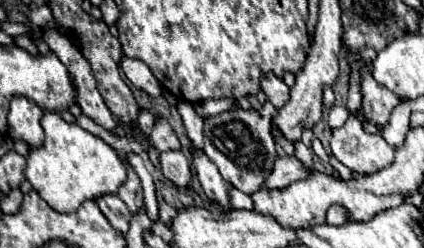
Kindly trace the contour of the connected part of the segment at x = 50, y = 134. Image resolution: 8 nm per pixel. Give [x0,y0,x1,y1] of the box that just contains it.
[24,112,126,212]

